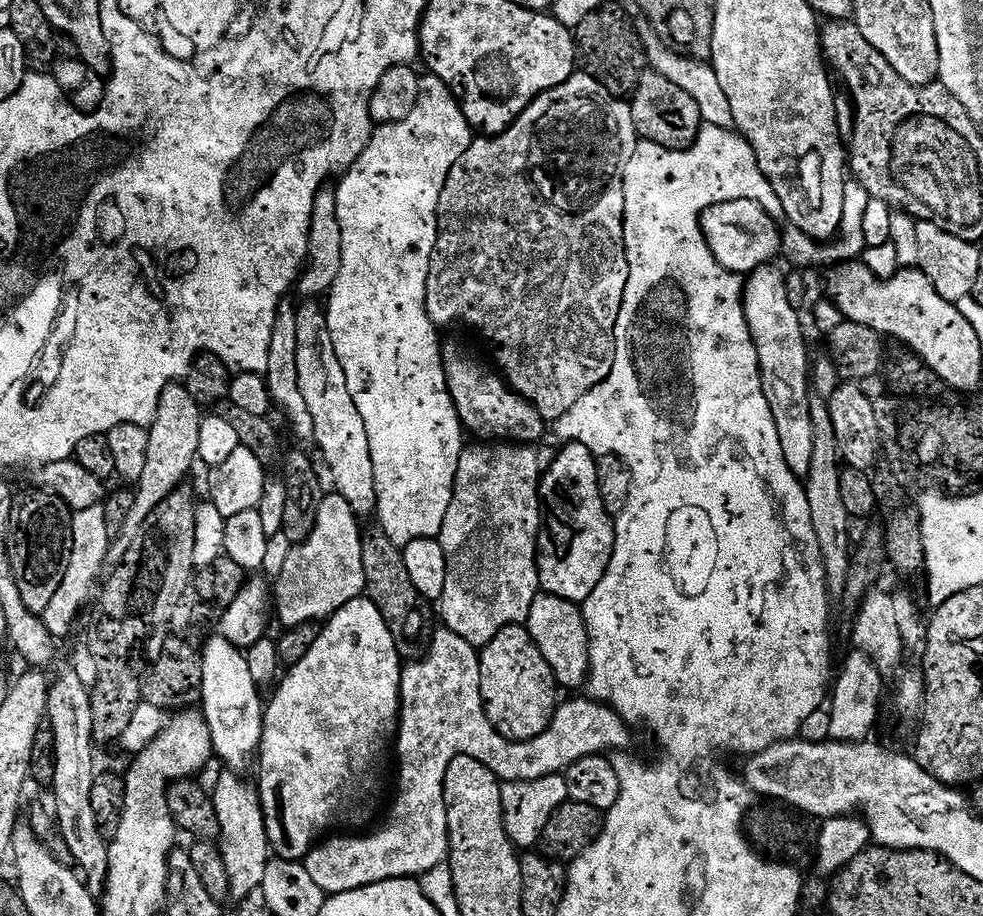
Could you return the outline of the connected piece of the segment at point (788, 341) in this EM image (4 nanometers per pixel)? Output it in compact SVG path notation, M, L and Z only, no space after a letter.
M772 267L755 268L747 277L742 288L744 313L758 350L762 390L766 394L766 402L770 402L774 426L778 426L782 458L795 476L804 478L808 475L814 454L814 418L810 410L814 392L810 387L808 344L804 341L804 328L800 325L801 313L787 298L785 273Z

